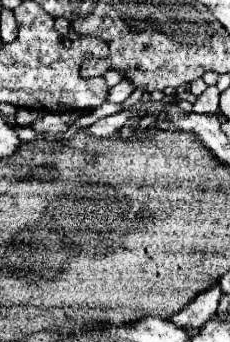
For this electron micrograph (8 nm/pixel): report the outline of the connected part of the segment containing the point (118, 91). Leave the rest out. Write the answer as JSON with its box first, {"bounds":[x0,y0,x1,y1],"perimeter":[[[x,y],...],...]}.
{"bounds":[108,82,134,104],"perimeter":[[[120,82],[116,84],[114,88],[110,88],[110,94],[108,94],[108,102],[116,102],[116,104],[122,104],[130,94],[134,92],[134,88],[128,84],[128,82]]]}

